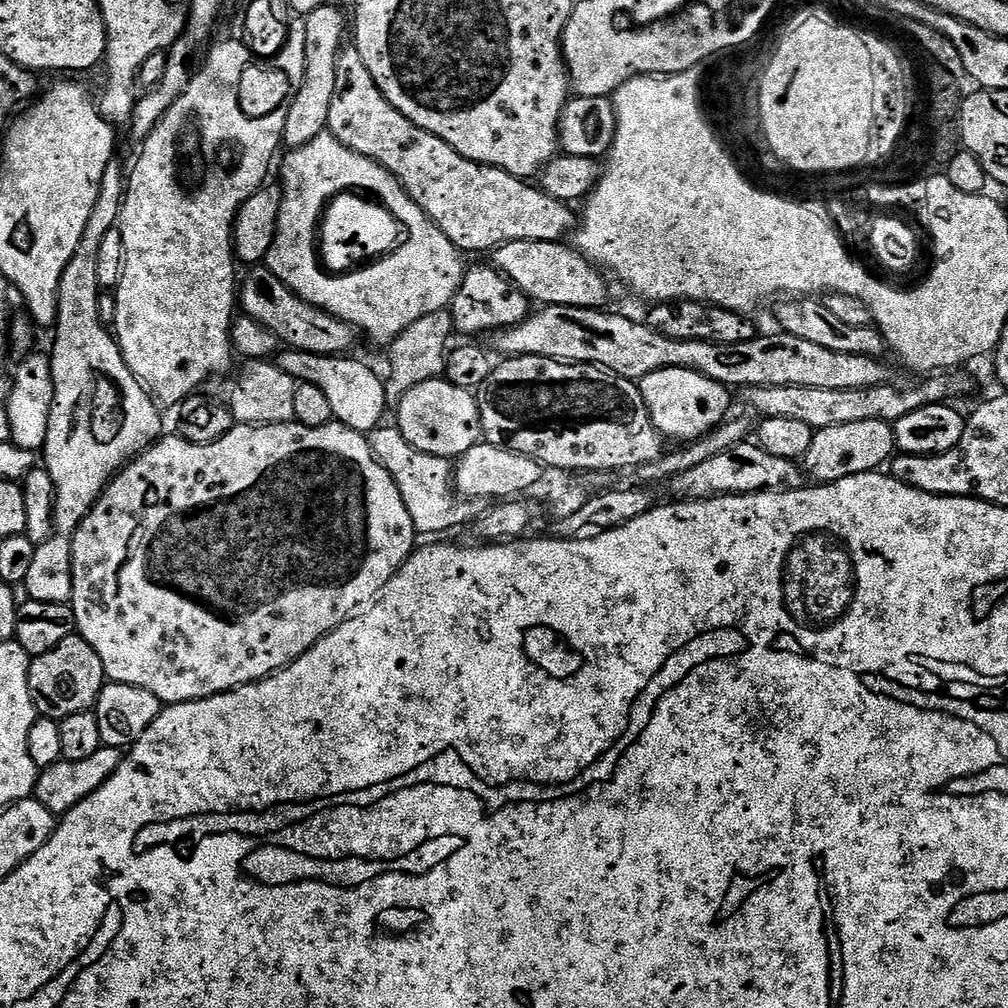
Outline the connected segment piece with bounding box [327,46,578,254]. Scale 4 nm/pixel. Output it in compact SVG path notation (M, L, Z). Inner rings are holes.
M354 46L345 47L336 58L334 102L330 102L327 131L338 138L342 146L378 162L385 168L461 253L488 254L501 248L506 242L563 241L567 237L564 235L568 231L569 235L577 227L578 216L577 213L572 213L573 205L564 204L558 198L550 198L550 194L543 192L535 183L519 176L511 176L506 170L462 158L462 154L442 142L442 138L414 126L410 118L394 110L382 90L378 90L374 78L370 78L370 70L366 70L366 62L362 62L362 54L358 54Z

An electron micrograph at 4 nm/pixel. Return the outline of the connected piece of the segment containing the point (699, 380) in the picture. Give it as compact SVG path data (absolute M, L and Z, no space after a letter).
M663 368L654 374L646 374L639 381L640 393L650 410L650 418L661 437L678 442L691 442L717 429L729 419L728 407L733 393L725 385L714 382L694 370Z

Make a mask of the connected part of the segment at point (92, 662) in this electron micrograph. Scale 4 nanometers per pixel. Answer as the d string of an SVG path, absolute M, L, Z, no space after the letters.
M79 634L58 642L54 650L31 657L28 662L30 698L37 713L45 720L57 722L70 718L70 714L90 712L95 709L106 683L102 658L98 658L94 646Z

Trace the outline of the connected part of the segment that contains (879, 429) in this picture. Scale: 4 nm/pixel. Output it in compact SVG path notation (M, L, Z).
M845 422L843 426L826 426L816 432L810 450L805 454L802 467L813 481L833 484L854 474L866 474L883 469L891 461L896 447L896 429L878 422Z

